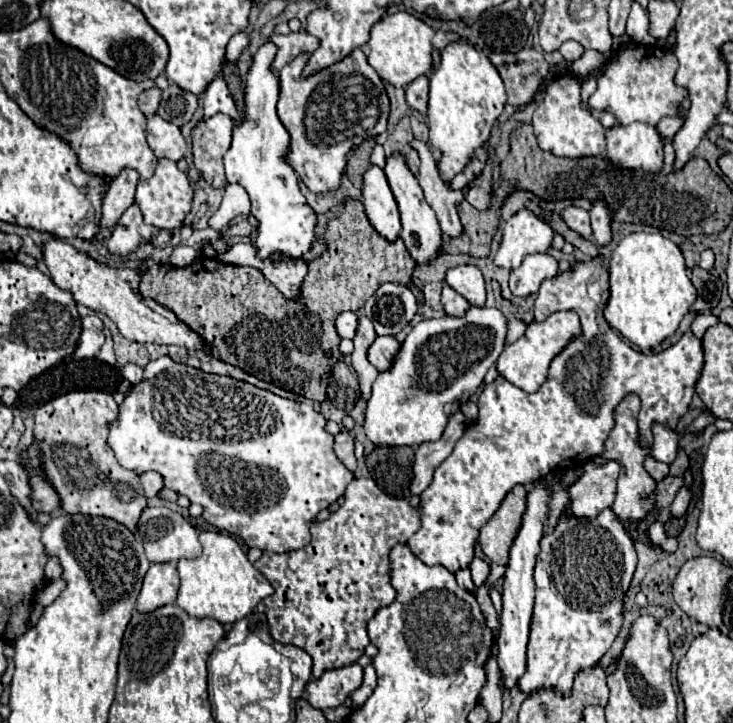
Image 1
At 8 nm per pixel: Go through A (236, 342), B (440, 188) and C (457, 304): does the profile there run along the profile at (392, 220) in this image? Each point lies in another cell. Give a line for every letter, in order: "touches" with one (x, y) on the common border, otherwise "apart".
A: touches (373, 226)
B: apart
C: apart

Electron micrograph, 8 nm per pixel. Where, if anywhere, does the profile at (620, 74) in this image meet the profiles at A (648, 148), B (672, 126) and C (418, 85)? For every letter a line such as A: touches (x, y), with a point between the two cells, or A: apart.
A: touches (640, 122)
B: touches (675, 114)
C: apart

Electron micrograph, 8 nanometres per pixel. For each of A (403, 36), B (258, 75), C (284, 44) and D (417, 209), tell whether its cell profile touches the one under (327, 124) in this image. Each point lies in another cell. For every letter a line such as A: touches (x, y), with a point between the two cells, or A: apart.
A: touches (373, 67)
B: touches (285, 129)
C: touches (293, 59)
D: apart

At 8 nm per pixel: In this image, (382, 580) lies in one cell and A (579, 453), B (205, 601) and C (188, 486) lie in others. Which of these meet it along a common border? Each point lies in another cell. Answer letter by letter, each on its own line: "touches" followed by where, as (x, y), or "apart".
A: touches (418, 527)
B: touches (267, 581)
C: touches (293, 549)

